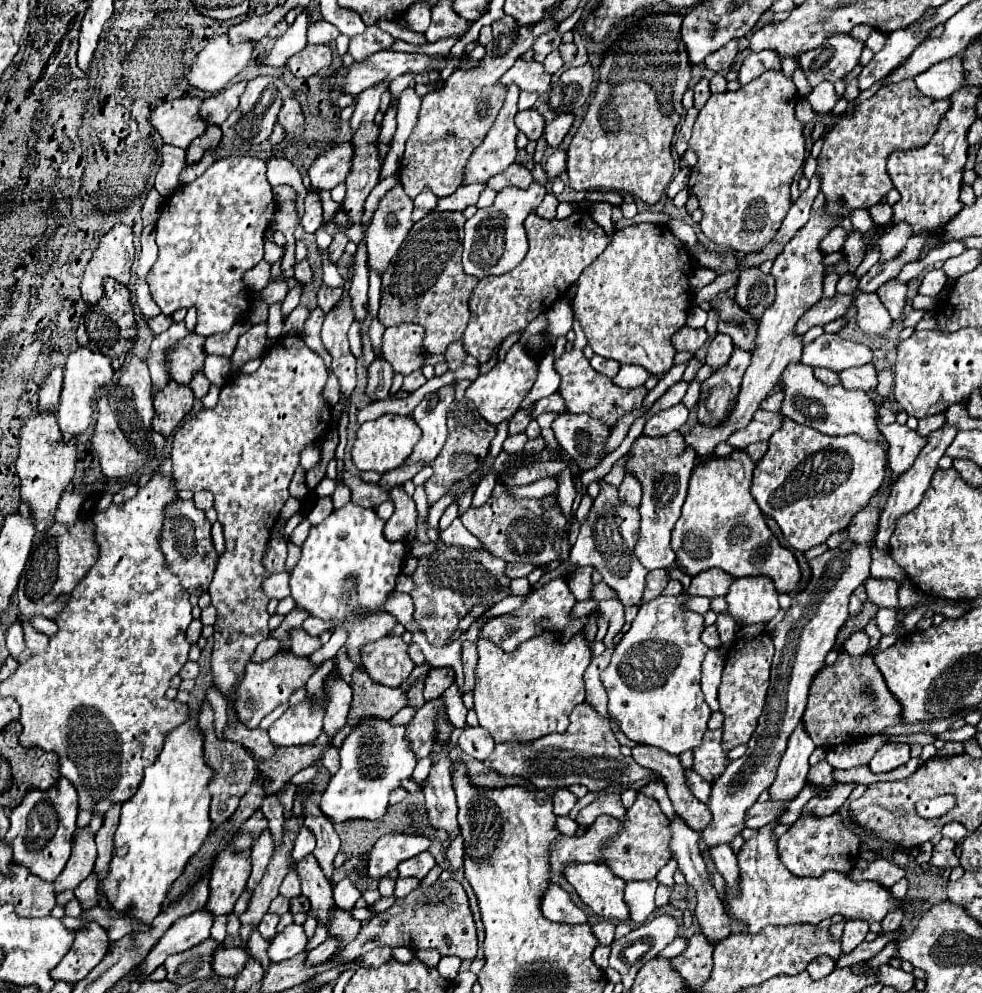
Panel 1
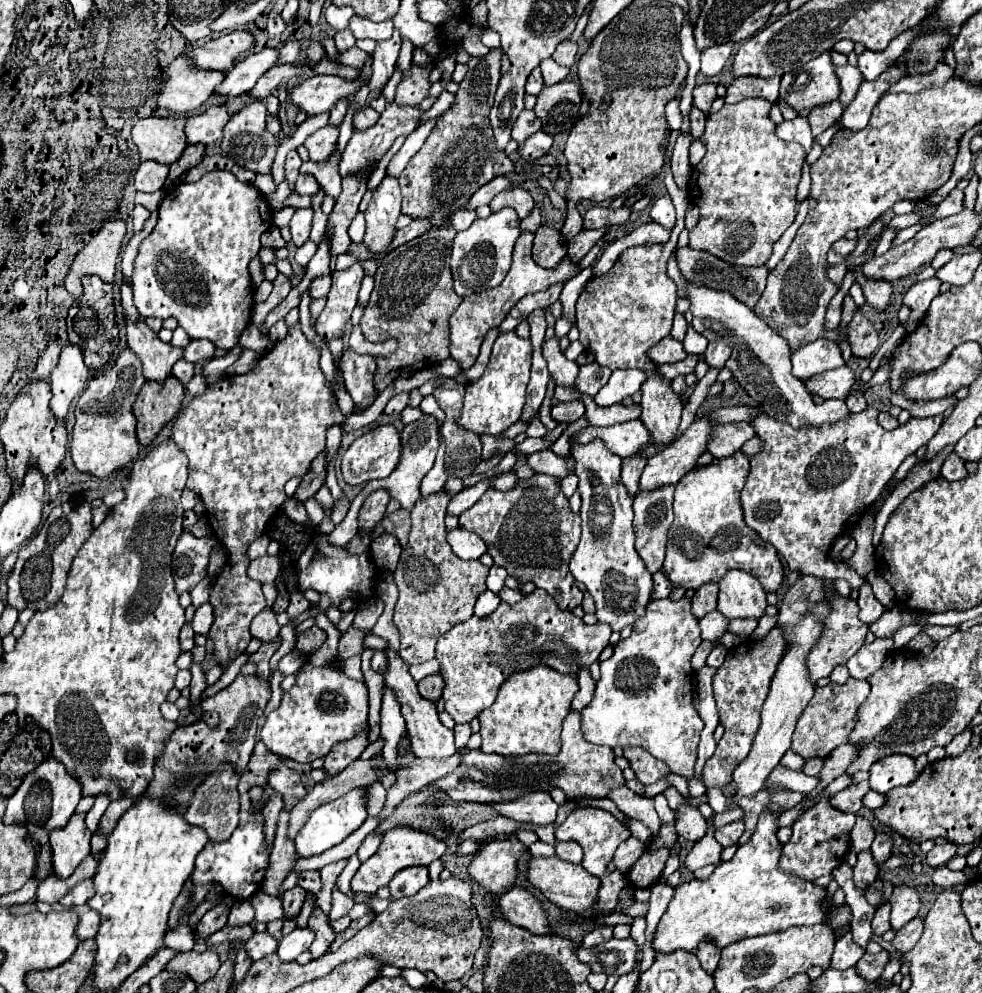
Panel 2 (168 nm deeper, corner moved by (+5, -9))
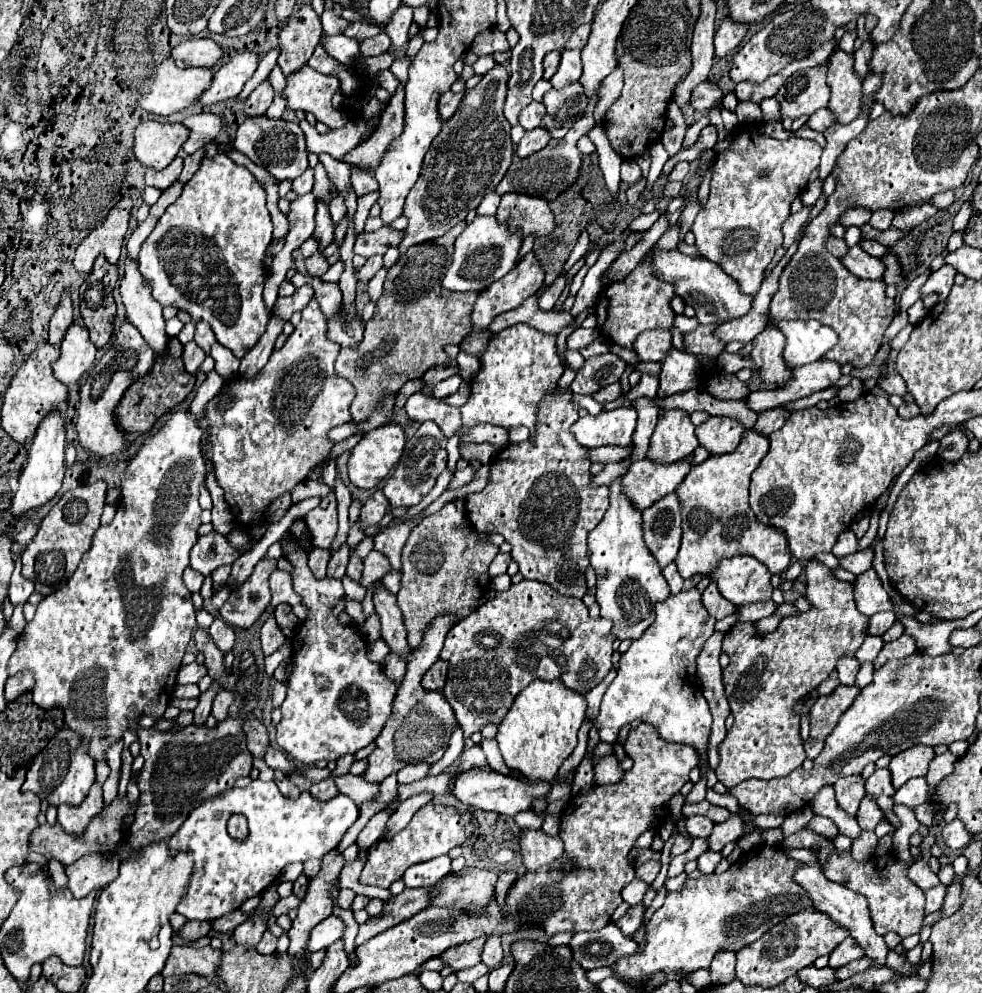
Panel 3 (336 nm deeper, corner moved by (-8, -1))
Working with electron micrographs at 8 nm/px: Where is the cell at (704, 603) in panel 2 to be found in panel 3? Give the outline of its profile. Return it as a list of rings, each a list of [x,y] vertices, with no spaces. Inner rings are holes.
[[[711,582],[707,586],[707,590],[703,592],[703,606],[707,608],[707,612],[715,618],[715,620],[721,620],[729,614],[733,614],[737,608],[733,604],[729,604],[729,600],[725,600],[719,590],[717,590],[717,584]]]

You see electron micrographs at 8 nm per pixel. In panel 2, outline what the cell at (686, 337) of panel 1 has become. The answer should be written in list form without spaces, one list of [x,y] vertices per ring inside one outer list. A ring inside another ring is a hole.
[[[666,336],[664,340],[660,340],[656,346],[652,346],[648,350],[650,360],[654,360],[656,364],[666,364],[666,362],[680,362],[688,356],[688,352],[684,350],[680,340],[674,340],[672,336]]]

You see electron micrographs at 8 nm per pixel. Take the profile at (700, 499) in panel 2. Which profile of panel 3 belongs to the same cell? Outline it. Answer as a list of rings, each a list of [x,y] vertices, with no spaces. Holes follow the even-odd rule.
[[[745,430],[741,444],[733,454],[709,456],[705,462],[691,466],[685,480],[675,494],[681,504],[683,538],[675,558],[677,570],[683,578],[695,574],[709,574],[721,558],[749,554],[763,562],[771,574],[781,574],[789,568],[791,552],[785,534],[777,528],[769,528],[757,520],[749,508],[749,480],[769,450],[769,440],[757,430]]]

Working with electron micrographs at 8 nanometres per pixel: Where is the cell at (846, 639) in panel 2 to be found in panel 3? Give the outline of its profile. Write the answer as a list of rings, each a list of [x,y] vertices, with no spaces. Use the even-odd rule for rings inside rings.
[[[811,560],[805,568],[807,574],[807,592],[813,608],[799,616],[785,618],[775,632],[759,634],[755,622],[737,622],[723,640],[723,652],[729,656],[731,664],[723,670],[725,696],[731,706],[731,714],[735,716],[735,724],[727,732],[725,740],[719,746],[719,768],[717,780],[727,788],[749,780],[749,778],[779,778],[787,776],[791,770],[799,768],[805,760],[803,740],[799,736],[799,718],[793,712],[793,704],[815,690],[829,674],[835,670],[835,662],[839,656],[855,656],[855,650],[863,644],[867,632],[867,616],[861,614],[853,600],[853,588],[849,582],[841,582],[831,576],[829,568],[817,560]]]

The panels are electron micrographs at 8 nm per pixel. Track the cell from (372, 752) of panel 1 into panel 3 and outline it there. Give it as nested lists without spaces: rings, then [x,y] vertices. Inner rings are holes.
[[[253,780],[247,788],[233,786],[221,794],[201,802],[187,816],[187,820],[183,822],[179,832],[173,834],[173,838],[169,838],[171,856],[175,856],[179,852],[195,852],[195,850],[205,854],[201,860],[195,860],[195,864],[193,864],[189,888],[187,888],[183,900],[177,904],[177,914],[183,914],[187,920],[213,920],[213,918],[221,918],[225,914],[235,912],[245,900],[259,896],[279,876],[279,872],[287,864],[305,862],[309,858],[323,858],[329,850],[337,848],[343,834],[357,820],[357,816],[359,816],[357,804],[343,794],[335,796],[329,802],[317,802],[311,798],[309,792],[301,792],[301,796],[297,800],[291,800],[291,798],[285,798],[277,790],[275,782],[261,782],[261,780]],[[233,814],[243,814],[249,820],[249,836],[245,842],[233,840],[227,834],[225,826],[227,826],[229,816],[233,816]]]

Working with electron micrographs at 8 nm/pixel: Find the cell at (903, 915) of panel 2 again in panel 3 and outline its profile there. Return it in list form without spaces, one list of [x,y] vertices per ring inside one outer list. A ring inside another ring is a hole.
[[[939,884],[931,890],[925,892],[925,898],[927,898],[927,904],[925,904],[925,912],[927,914],[933,914],[933,912],[939,912],[943,908],[943,898],[945,898],[945,888]]]

